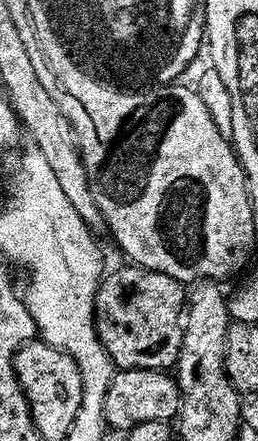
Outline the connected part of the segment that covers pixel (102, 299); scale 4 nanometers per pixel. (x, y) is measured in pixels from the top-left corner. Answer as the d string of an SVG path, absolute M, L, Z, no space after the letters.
M124 264L121 270L105 273L96 289L96 335L106 348L113 367L121 370L168 370L175 367L184 339L184 313L187 305L185 285L144 266Z

